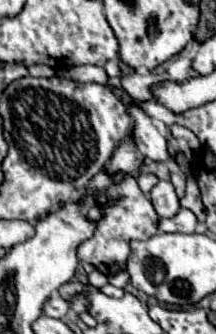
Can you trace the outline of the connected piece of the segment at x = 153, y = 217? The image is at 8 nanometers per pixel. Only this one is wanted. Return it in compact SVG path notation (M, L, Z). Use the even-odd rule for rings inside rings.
M125 176L117 184L109 186L105 192L99 192L93 200L93 204L85 212L87 220L95 222L97 228L93 236L77 246L77 258L81 262L93 264L101 274L113 276L121 270L125 270L125 262L129 256L129 242L131 240L149 240L159 232L157 222L159 214L155 212L151 200L141 192L137 186L137 180L133 176ZM109 200L115 200L109 204Z

